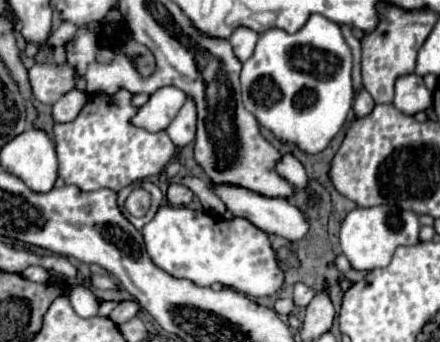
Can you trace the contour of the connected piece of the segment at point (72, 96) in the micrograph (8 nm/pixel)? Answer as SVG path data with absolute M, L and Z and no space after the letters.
M70 91L68 95L64 95L60 101L54 103L54 119L60 121L60 123L68 123L70 119L74 119L78 115L78 111L82 109L82 103L86 103L86 93L84 91Z

